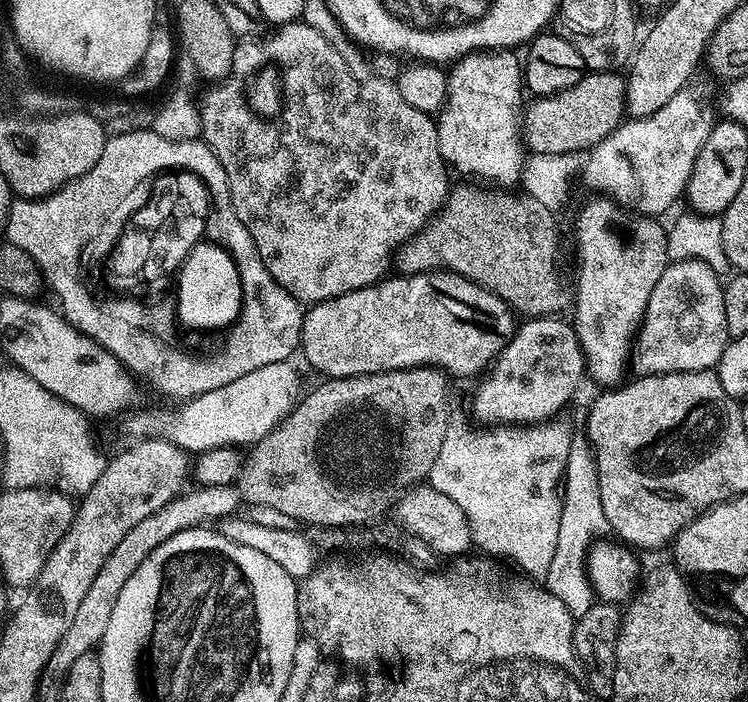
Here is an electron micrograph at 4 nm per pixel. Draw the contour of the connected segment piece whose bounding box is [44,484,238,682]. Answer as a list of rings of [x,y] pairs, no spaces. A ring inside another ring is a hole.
[[[232,484],[210,486],[209,488],[196,486],[193,489],[193,492],[181,491],[179,496],[166,502],[166,506],[162,506],[162,510],[154,510],[154,514],[142,518],[142,522],[138,522],[138,526],[132,527],[127,532],[126,538],[122,538],[122,542],[118,542],[118,546],[114,546],[110,558],[106,558],[106,562],[102,562],[102,570],[98,570],[90,590],[86,590],[86,598],[82,598],[82,603],[79,604],[74,619],[70,621],[70,630],[66,630],[66,634],[62,634],[62,642],[58,642],[58,646],[54,648],[54,654],[50,656],[50,662],[44,667],[44,676],[47,679],[50,678],[56,682],[63,681],[70,666],[77,660],[83,659],[99,645],[100,640],[106,634],[106,626],[110,622],[110,614],[114,608],[114,602],[117,601],[117,594],[126,582],[126,578],[130,578],[130,574],[144,561],[150,550],[160,545],[166,538],[186,528],[198,528],[207,525],[210,522],[208,520],[212,518],[223,518],[237,511],[238,492]]]

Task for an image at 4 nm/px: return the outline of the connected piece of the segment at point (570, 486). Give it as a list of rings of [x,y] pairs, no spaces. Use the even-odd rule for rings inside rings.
[[[582,406],[582,408],[578,408],[573,412],[572,420],[570,419],[570,427],[573,433],[570,444],[570,454],[567,455],[567,468],[562,477],[561,504],[563,508],[561,521],[559,523],[558,548],[555,550],[554,558],[551,559],[550,570],[547,571],[544,579],[544,587],[548,592],[553,594],[553,596],[561,599],[562,604],[566,606],[568,612],[575,618],[584,614],[590,605],[594,603],[594,593],[587,578],[587,551],[591,547],[592,541],[596,538],[594,536],[608,528],[608,520],[605,518],[605,511],[602,510],[601,490],[598,487],[595,453],[591,448],[586,433],[588,427],[587,407]]]

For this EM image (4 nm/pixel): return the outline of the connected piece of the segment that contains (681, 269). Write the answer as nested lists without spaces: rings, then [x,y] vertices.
[[[673,260],[662,270],[662,278],[658,278],[654,290],[650,290],[650,302],[644,311],[644,319],[640,322],[640,331],[636,334],[630,357],[630,368],[636,376],[657,376],[658,374],[666,374],[667,372],[712,370],[715,369],[716,363],[722,358],[722,350],[726,350],[729,339],[728,327],[726,326],[726,306],[724,305],[724,284],[721,277],[716,276],[714,270],[710,270],[710,266],[706,266],[706,262],[702,262],[701,260]]]

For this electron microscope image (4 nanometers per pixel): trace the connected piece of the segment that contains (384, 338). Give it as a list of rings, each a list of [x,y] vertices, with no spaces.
[[[437,270],[413,276],[392,274],[365,288],[344,292],[332,300],[311,305],[304,314],[299,351],[302,356],[304,352],[309,366],[317,368],[324,378],[338,379],[364,376],[367,372],[427,367],[439,368],[452,378],[479,377],[515,334],[518,327],[515,318],[514,309],[501,296],[475,284],[470,278],[459,276],[457,272]]]

